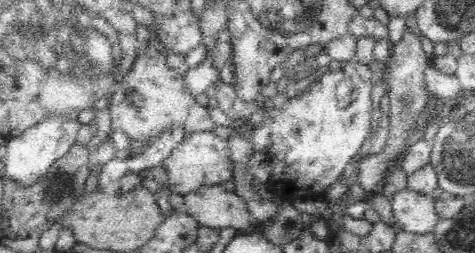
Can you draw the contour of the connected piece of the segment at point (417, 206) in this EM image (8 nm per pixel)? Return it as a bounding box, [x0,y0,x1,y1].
[391,186,437,233]

